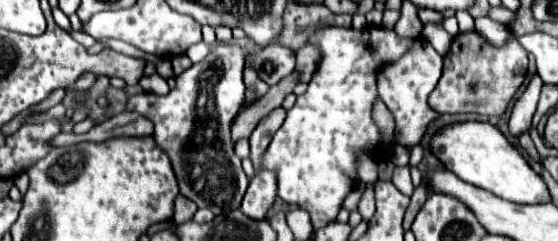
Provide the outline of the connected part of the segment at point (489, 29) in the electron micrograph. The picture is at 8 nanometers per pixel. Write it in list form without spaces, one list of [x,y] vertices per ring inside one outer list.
[[[489,17],[477,19],[477,21],[475,21],[475,31],[477,31],[477,33],[483,33],[483,37],[485,37],[487,41],[495,43],[495,45],[505,45],[505,43],[513,37],[511,31],[509,31],[505,25],[501,25],[501,23],[497,23],[497,21],[489,19]]]

